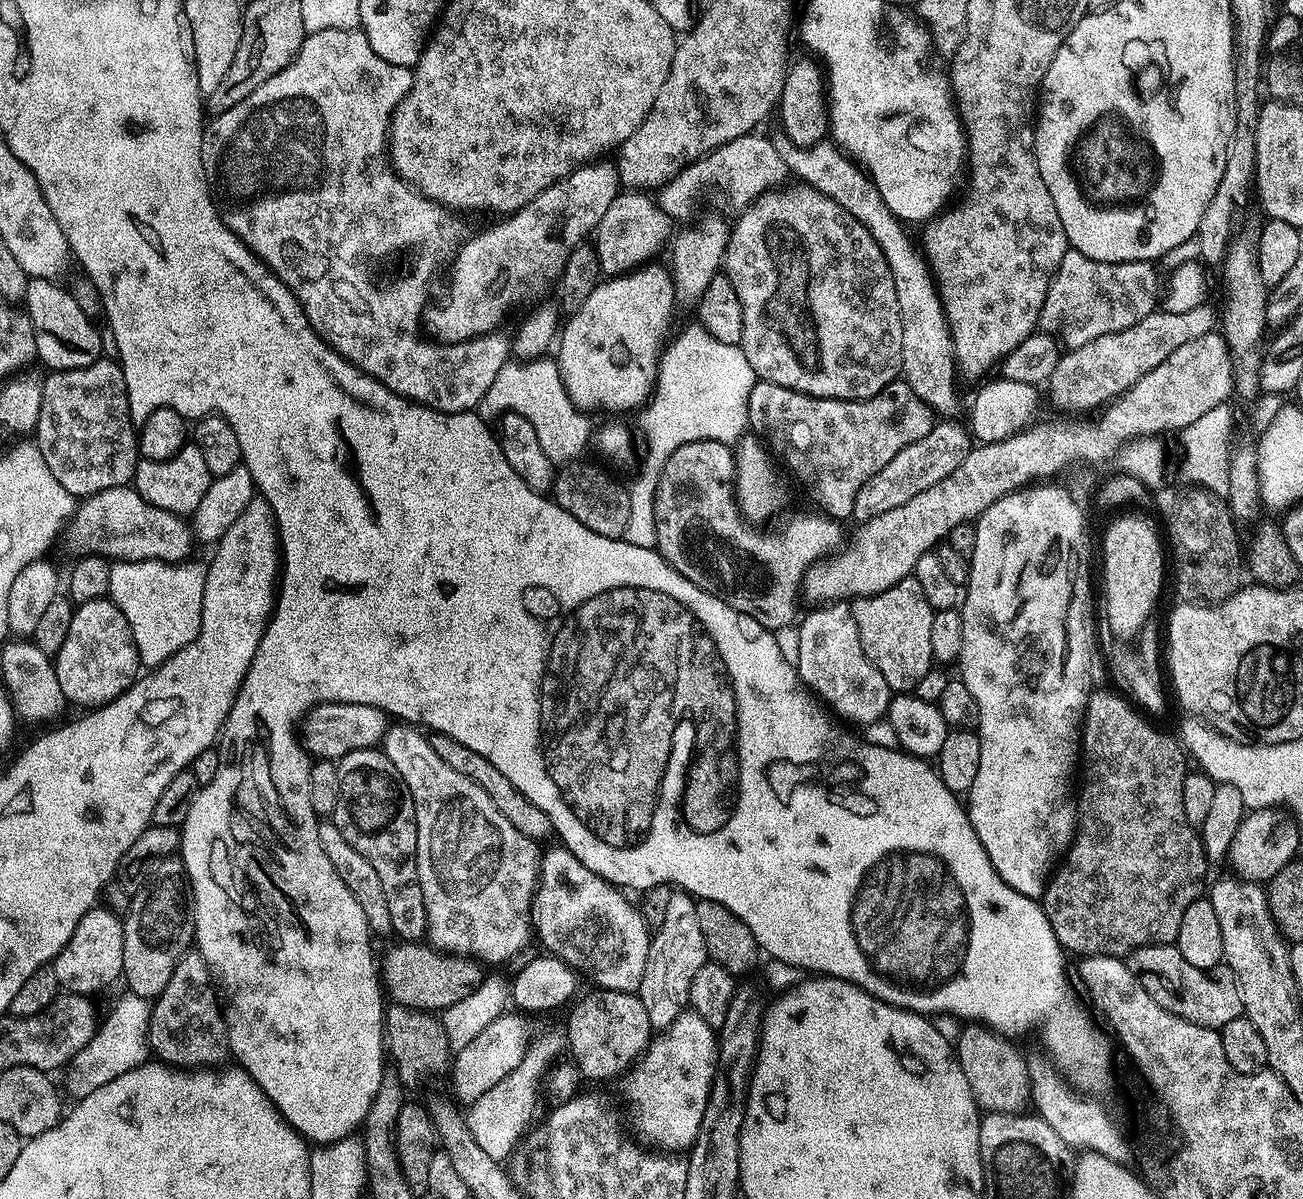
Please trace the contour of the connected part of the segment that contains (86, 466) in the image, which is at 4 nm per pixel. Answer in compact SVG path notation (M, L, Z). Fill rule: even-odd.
M101 358L78 370L55 370L43 377L42 402L34 442L54 478L77 498L133 483L138 463L138 432L132 422L126 378L115 359Z

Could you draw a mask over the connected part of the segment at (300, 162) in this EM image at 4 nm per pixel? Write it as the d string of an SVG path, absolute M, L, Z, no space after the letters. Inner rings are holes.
M347 28L346 30L318 30L317 32L309 32L305 35L302 46L298 50L298 54L289 62L282 70L278 70L278 74L274 74L270 78L266 78L266 82L262 82L262 86L258 86L258 90L254 90L254 94L246 94L246 98L242 98L242 102L238 102L238 106L230 106L230 110L225 112L217 112L207 121L204 130L204 141L202 142L202 162L204 163L204 172L208 175L208 182L211 191L214 193L215 199L218 201L220 217L224 219L224 225L234 233L243 244L245 244L258 259L271 268L272 272L280 281L290 289L298 298L298 302L304 308L306 318L310 322L310 326L320 335L325 342L333 348L342 358L346 358L356 368L360 369L365 376L373 376L378 382L382 382L382 386L386 386L394 394L398 394L407 400L413 400L415 404L421 404L427 408L433 408L439 412L471 412L479 409L481 402L484 400L486 390L490 390L490 385L494 383L494 378L498 378L498 370L502 370L504 364L510 360L510 340L505 337L500 330L482 333L480 336L473 337L472 340L463 340L457 344L446 344L437 342L435 339L426 337L420 333L420 322L422 326L422 317L425 315L424 303L428 300L428 283L432 280L432 275L457 255L462 241L465 239L464 224L459 220L455 211L449 210L443 204L439 204L436 200L431 200L429 196L423 196L422 193L416 191L407 180L403 180L392 167L392 157L390 155L390 129L392 126L392 116L396 113L396 108L402 102L402 98L408 95L412 89L412 68L403 68L402 66L394 66L390 62L386 62L386 58L378 58L378 54L374 54L374 50L370 46L370 42L366 38L366 34L360 28ZM400 252L400 264L404 268L412 268L409 272L396 272L395 256Z

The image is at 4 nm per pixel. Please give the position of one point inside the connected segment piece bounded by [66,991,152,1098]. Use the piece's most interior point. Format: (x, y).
(119, 1044)

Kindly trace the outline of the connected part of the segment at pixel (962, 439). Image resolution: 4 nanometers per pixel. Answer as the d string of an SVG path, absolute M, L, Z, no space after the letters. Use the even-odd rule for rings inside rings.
M952 422L940 423L930 430L930 434L926 434L926 438L918 438L918 442L914 442L914 446L906 446L902 454L894 454L894 458L890 458L890 462L886 462L886 466L882 466L882 470L874 474L874 478L865 482L862 490L858 490L858 498L854 498L854 510L851 515L853 521L865 522L878 518L887 511L910 502L924 490L930 490L930 486L942 482L946 474L954 474L954 470L958 470L970 447L969 433L964 428L965 433L962 429L948 424Z

